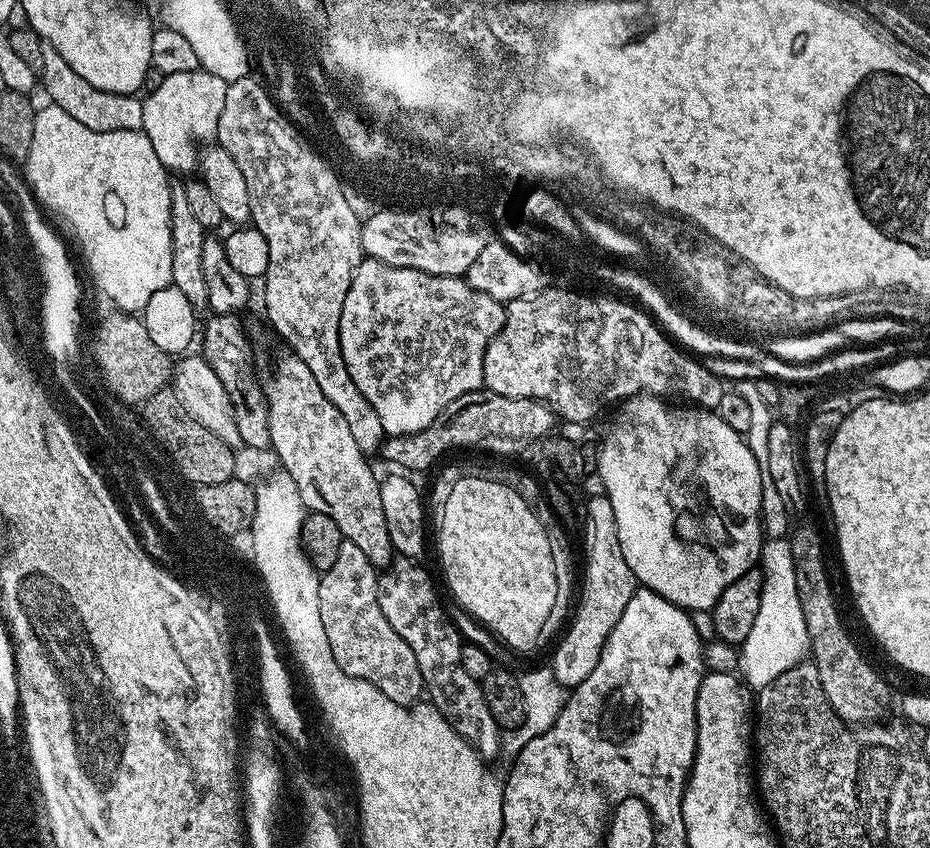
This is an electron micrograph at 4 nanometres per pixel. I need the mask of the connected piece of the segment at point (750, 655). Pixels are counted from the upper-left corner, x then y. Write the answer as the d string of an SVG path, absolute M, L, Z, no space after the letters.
M744 382L738 390L746 402L750 402L750 430L746 439L754 454L754 462L758 462L758 470L762 474L762 502L760 503L760 523L767 539L760 547L760 569L764 575L761 605L754 618L753 628L746 634L746 642L739 645L739 666L737 671L749 689L765 688L774 678L786 674L794 666L805 663L809 655L808 631L806 618L802 618L802 604L798 597L797 582L794 573L794 556L791 541L787 538L790 532L790 517L782 497L774 487L773 477L769 473L769 447L767 438L774 421L773 409L762 402L761 395L755 390L754 383Z

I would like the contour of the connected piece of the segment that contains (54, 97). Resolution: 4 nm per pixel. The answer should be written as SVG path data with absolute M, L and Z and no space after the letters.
M44 43L42 46L42 62L44 63L42 88L44 84L45 90L48 91L47 99L57 104L62 110L66 110L70 118L75 118L76 121L82 122L82 126L90 126L90 130L99 132L141 131L144 102L139 95L110 94L106 90L98 90L98 86L90 86L86 78L81 78L79 74L74 74L74 70L70 70L66 58L62 58L62 54L58 54L58 50L54 50L54 46L49 44Z

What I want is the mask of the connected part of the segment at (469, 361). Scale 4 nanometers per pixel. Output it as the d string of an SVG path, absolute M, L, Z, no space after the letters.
M365 258L361 260L356 272L352 275L350 290L346 294L346 302L342 302L342 318L340 319L340 349L342 358L346 362L346 370L350 370L350 378L354 378L354 386L374 406L374 414L382 418L382 426L388 436L409 436L415 432L426 430L454 398L462 398L462 394L467 392L478 392L484 388L484 359L486 358L486 346L502 330L504 325L505 305L499 300L490 298L490 294L482 294L468 285L467 279L459 276L435 276L426 274L420 270L410 270L409 268L399 268L390 266L381 260Z

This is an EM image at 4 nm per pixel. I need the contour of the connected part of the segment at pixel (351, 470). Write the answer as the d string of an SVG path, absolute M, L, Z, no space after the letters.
M279 347L255 357L260 384L268 399L271 451L276 451L279 467L298 486L305 509L334 518L344 539L354 542L370 558L373 568L387 569L394 559L394 549L382 514L381 481L372 473L369 457L354 442L354 434L350 434L346 418L338 414L338 406L322 394L310 366L291 348Z

